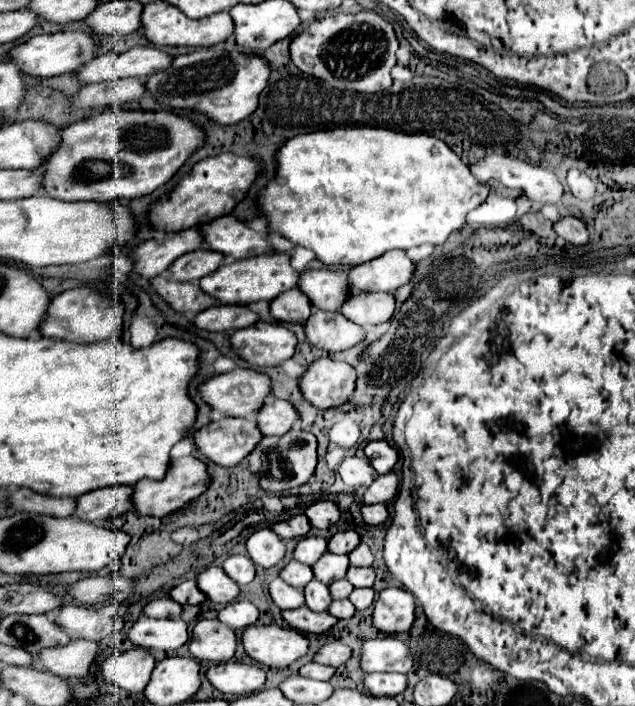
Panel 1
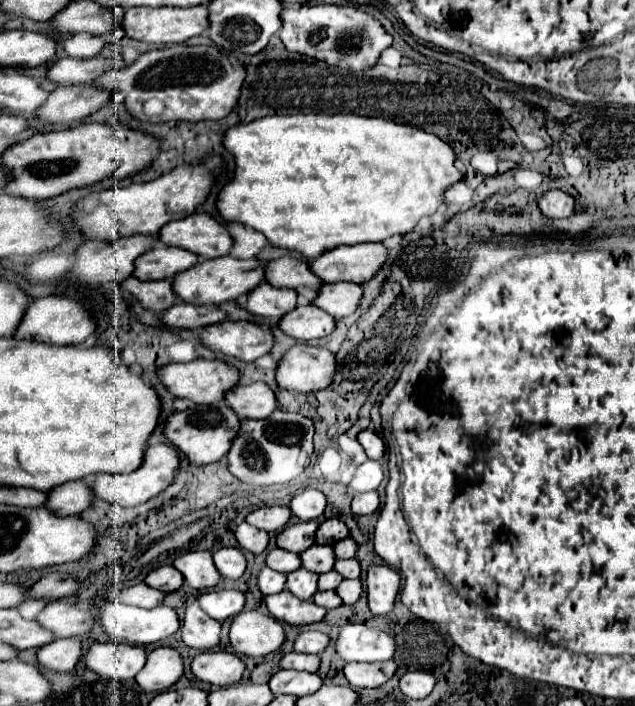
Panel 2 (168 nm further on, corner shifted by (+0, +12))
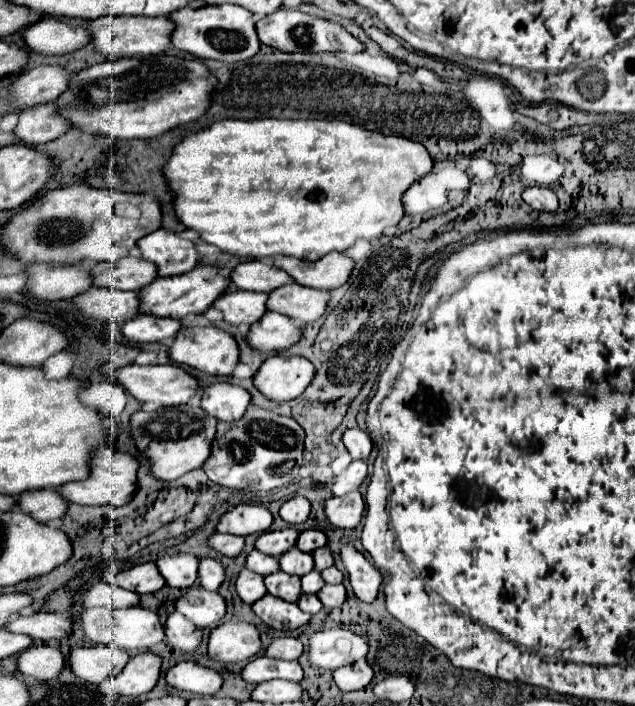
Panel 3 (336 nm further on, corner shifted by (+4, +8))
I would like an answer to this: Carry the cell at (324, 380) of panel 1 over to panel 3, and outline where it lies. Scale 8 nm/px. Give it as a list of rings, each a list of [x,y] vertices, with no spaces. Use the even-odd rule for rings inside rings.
[[[275,354],[255,374],[255,386],[271,400],[293,400],[313,382],[315,366],[305,356]]]

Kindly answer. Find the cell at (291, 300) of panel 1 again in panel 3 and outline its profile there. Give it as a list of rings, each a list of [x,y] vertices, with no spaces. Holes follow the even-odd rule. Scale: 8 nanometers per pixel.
[[[229,290],[225,292],[213,308],[223,312],[223,320],[235,326],[249,326],[261,320],[267,312],[267,296],[261,292],[247,292],[247,290]]]

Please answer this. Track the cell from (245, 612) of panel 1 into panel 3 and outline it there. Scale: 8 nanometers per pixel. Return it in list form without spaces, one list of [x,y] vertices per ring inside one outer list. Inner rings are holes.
[[[193,586],[185,590],[185,594],[177,600],[177,612],[193,620],[193,624],[199,628],[207,628],[225,616],[227,604],[219,592],[209,592],[201,586]]]

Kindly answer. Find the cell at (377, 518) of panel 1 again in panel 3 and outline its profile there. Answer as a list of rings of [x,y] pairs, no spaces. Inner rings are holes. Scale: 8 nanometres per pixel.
[[[351,492],[345,496],[333,496],[325,502],[325,514],[335,528],[355,528],[365,510],[365,500],[361,492]]]

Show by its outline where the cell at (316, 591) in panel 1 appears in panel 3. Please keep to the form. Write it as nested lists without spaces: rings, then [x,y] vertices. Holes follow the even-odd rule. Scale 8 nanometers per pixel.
[[[275,572],[265,576],[265,586],[269,594],[287,602],[297,602],[301,596],[301,576]]]

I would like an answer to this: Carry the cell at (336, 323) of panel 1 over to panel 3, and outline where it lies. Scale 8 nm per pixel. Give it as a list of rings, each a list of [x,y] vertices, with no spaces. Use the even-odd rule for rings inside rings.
[[[267,312],[257,324],[251,326],[247,340],[257,350],[281,352],[291,348],[303,338],[303,328],[297,326],[289,316],[279,312]]]

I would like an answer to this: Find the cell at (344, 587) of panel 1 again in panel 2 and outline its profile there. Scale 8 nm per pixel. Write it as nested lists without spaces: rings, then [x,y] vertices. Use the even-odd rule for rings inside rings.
[[[331,570],[331,572],[325,572],[325,574],[319,576],[317,588],[319,588],[319,590],[335,590],[337,584],[341,584],[341,580],[343,580],[343,578],[341,578],[335,570]]]

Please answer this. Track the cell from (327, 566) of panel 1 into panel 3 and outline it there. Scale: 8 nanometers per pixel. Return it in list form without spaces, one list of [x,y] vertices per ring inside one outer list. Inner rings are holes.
[[[291,548],[279,558],[279,564],[281,564],[281,570],[287,574],[305,576],[307,572],[313,570],[313,556],[301,552],[299,548]]]

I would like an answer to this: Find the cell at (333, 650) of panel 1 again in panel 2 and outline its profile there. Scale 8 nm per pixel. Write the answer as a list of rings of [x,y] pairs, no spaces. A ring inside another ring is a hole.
[[[301,632],[293,644],[295,652],[303,652],[303,654],[319,654],[325,650],[325,646],[329,644],[329,636],[321,634],[321,632]]]

